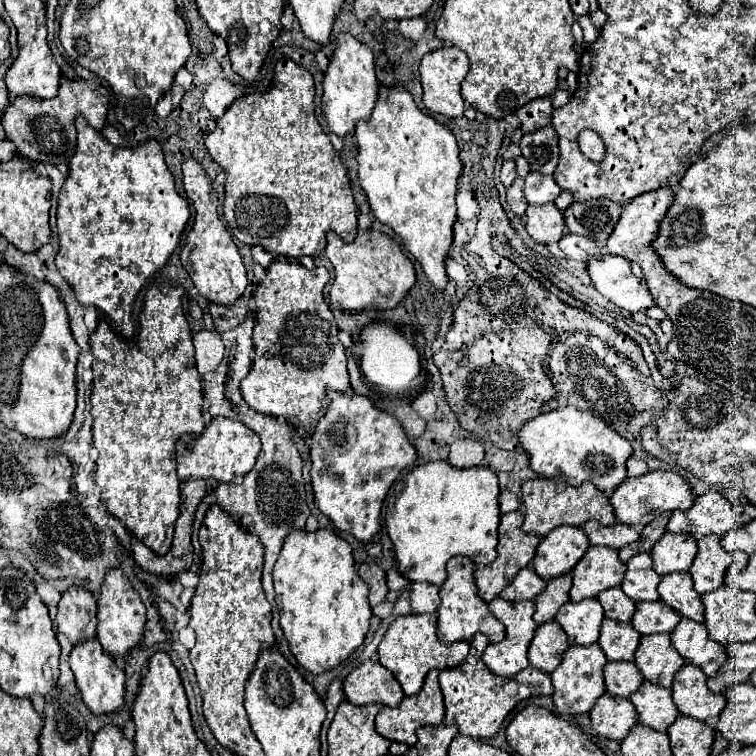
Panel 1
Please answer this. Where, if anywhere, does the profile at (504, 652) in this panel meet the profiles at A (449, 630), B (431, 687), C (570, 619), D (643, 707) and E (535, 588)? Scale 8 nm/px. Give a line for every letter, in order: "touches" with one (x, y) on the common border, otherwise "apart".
A: touches (500, 623)
B: apart
C: apart
D: apart
E: touches (516, 600)

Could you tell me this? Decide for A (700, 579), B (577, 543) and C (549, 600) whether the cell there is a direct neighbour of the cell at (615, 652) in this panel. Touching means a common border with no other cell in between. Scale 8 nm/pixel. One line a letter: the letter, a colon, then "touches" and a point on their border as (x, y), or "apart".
A: apart
B: apart
C: apart

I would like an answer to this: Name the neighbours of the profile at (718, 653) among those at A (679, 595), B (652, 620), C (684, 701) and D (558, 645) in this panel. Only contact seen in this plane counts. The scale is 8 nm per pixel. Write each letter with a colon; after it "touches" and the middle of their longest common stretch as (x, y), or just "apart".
A: touches (692, 619)
B: touches (676, 625)
C: touches (698, 667)
D: apart

